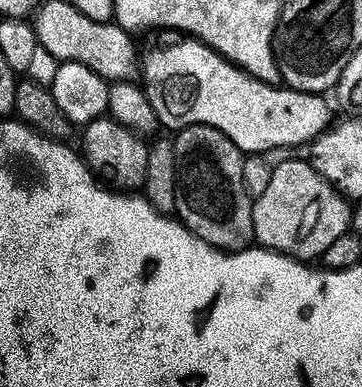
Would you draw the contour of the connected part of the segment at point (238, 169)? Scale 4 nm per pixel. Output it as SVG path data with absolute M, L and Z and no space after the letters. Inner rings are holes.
M192 125L173 136L175 173L177 175L177 218L200 241L212 245L217 251L242 251L255 242L252 225L254 199L244 185L244 153L220 129L208 125Z

